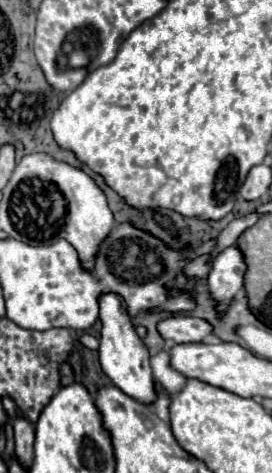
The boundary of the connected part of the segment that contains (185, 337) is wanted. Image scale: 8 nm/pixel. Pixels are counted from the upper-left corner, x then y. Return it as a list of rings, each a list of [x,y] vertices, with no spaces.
[[[172,316],[158,324],[158,332],[162,338],[172,340],[174,344],[186,344],[186,342],[204,342],[208,336],[212,336],[214,328],[210,322],[194,316]]]

